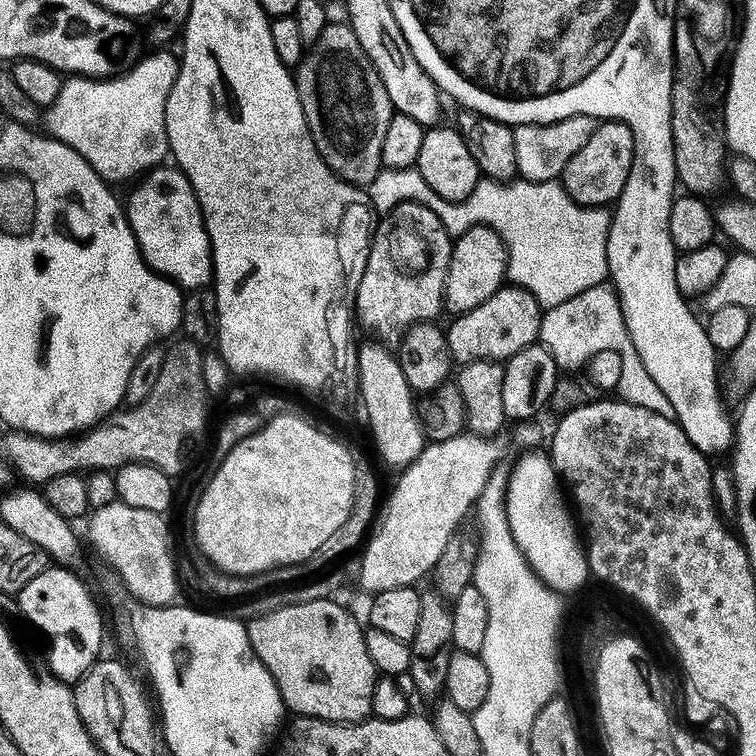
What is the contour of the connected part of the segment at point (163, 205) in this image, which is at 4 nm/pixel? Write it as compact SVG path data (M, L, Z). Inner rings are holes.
M157 166L140 182L132 197L126 200L126 211L128 225L144 261L159 276L173 280L181 289L205 287L213 279L212 243L204 225L200 203L186 174L175 166Z

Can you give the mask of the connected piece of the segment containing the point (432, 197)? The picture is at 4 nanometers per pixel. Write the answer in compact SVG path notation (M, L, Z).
M384 168L376 175L374 182L367 185L366 196L370 201L371 207L377 213L387 214L395 204L401 204L407 200L413 200L415 204L426 206L430 210L434 210L434 214L438 214L438 218L442 218L442 226L446 226L446 230L454 238L461 236L466 230L470 230L473 224L485 224L486 227L492 228L502 238L504 248L508 252L508 274L507 279L511 281L515 287L526 288L530 294L534 294L534 298L545 309L558 306L559 303L566 302L567 299L574 298L575 295L582 294L584 290L590 290L591 287L596 287L599 284L605 283L609 279L608 274L608 259L604 253L604 244L608 240L608 225L610 223L610 212L607 207L603 208L585 208L583 206L570 206L570 201L563 183L556 180L547 180L546 182L534 182L523 178L513 178L507 182L498 180L490 180L482 178L474 186L474 190L468 195L465 200L444 200L438 194L434 194L434 190L430 190L430 186L426 186L426 178L422 178L422 174L414 168Z

